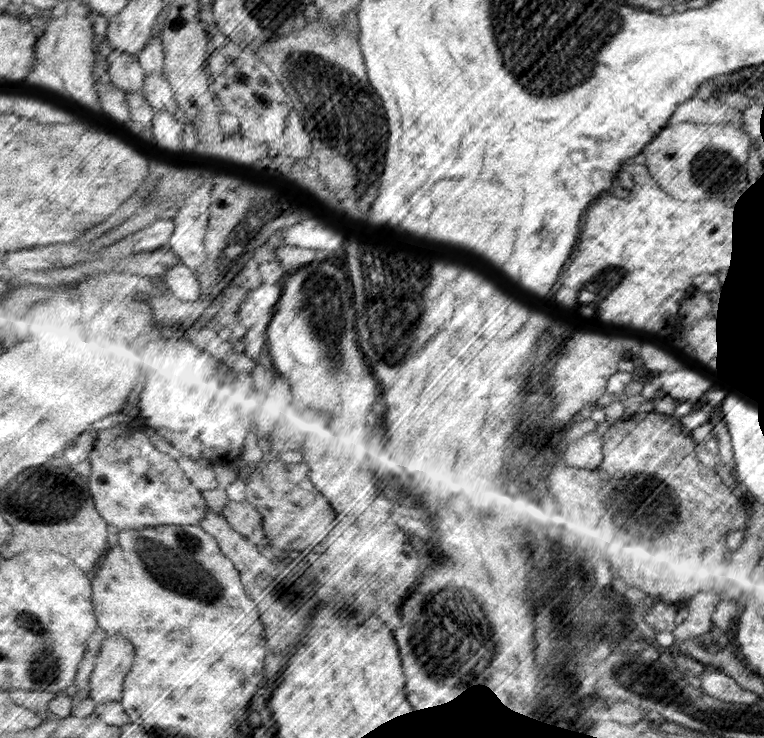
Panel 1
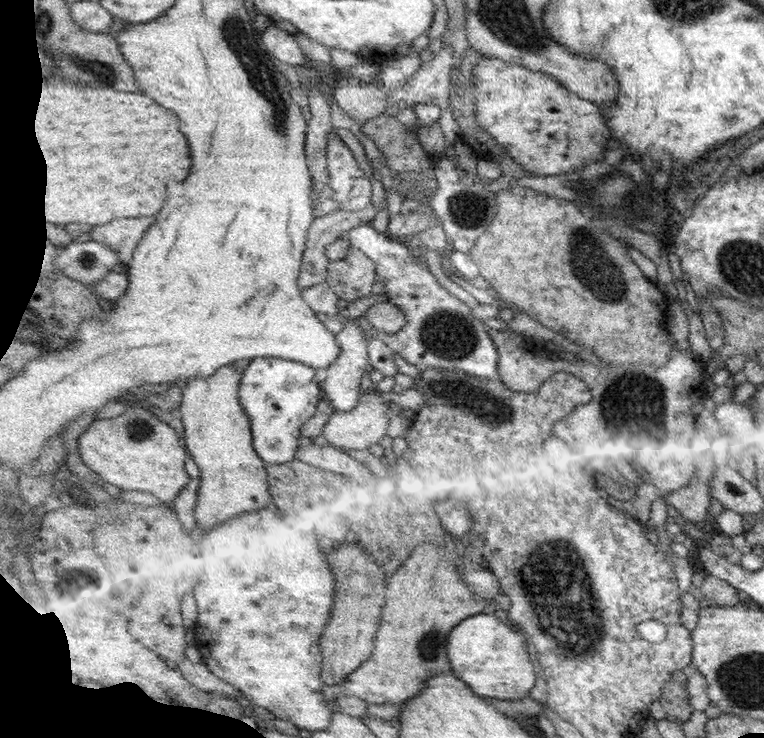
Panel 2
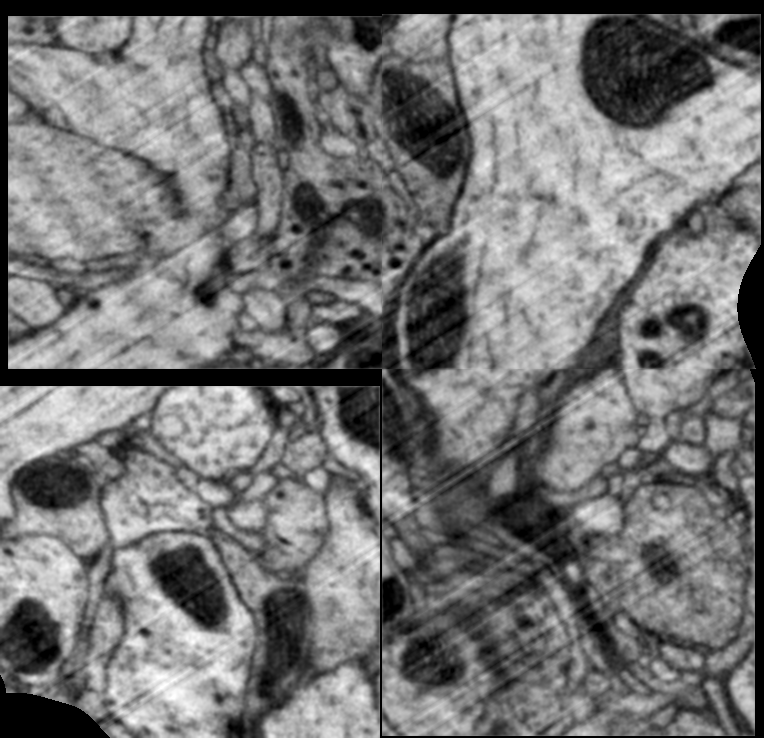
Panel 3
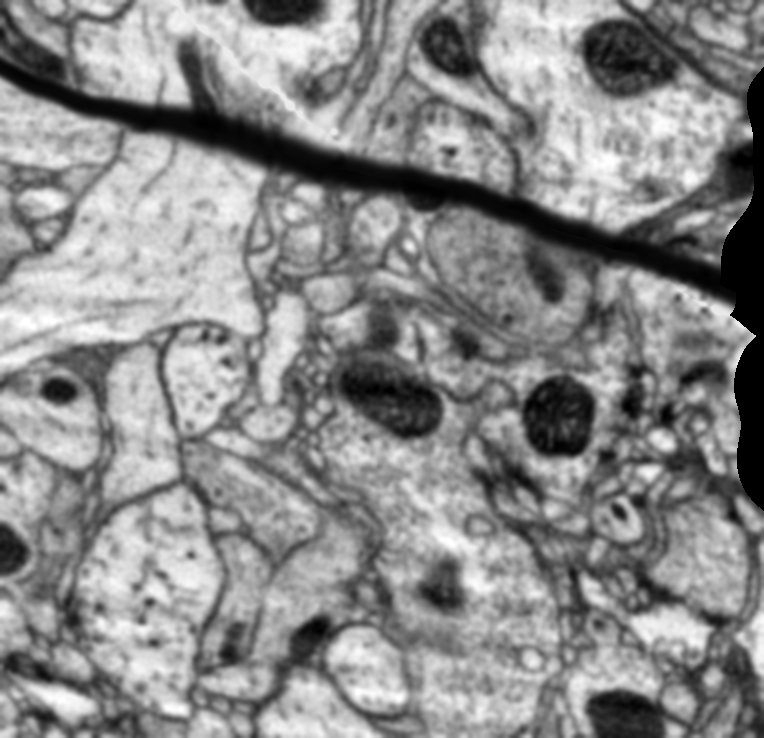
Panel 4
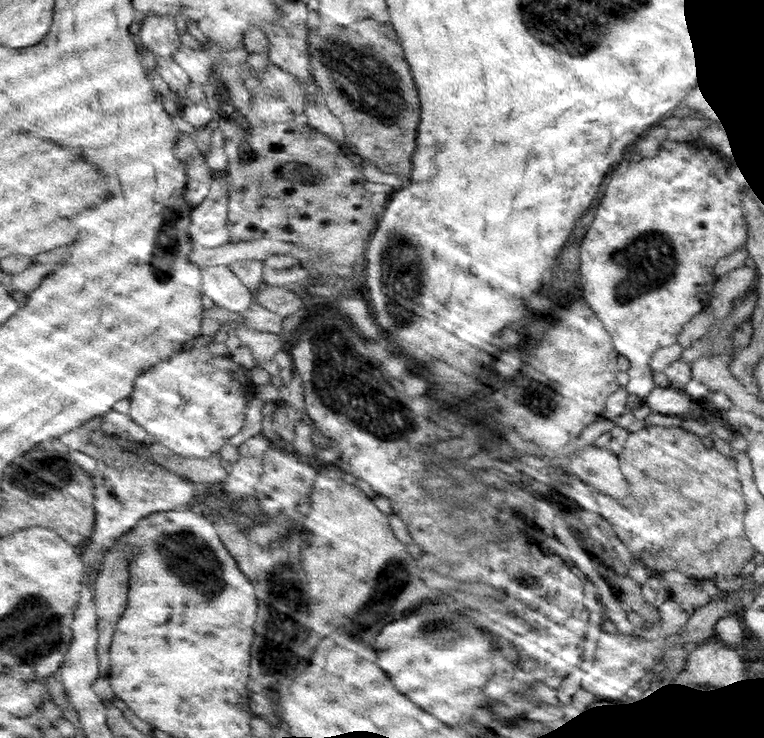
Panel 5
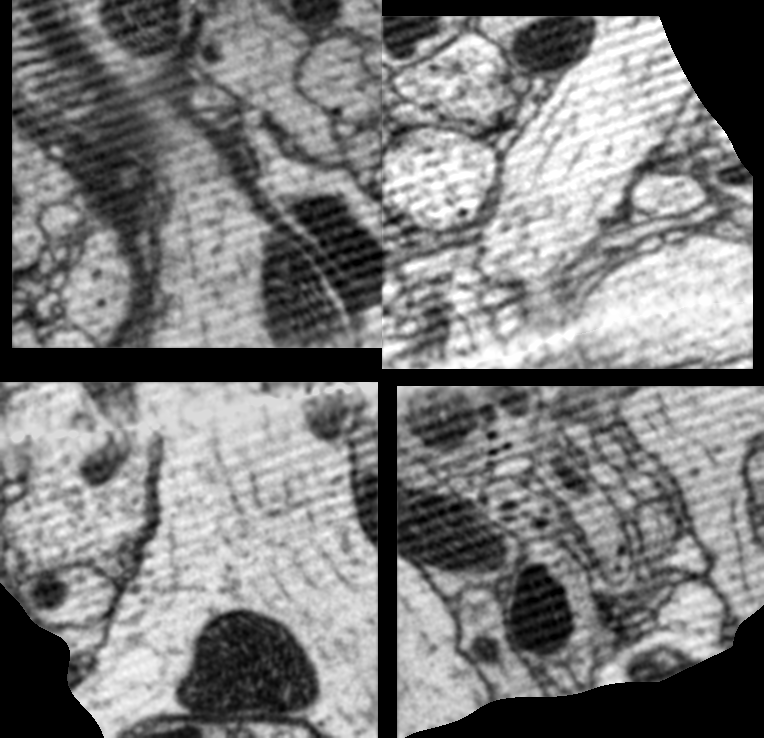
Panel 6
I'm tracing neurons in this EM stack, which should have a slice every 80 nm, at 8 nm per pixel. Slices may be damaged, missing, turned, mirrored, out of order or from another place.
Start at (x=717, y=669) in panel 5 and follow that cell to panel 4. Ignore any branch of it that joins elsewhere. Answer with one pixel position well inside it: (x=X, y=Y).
(x=678, y=702)

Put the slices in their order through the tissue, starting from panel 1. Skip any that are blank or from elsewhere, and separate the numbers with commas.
1, 6, 3, 5, 4, 2

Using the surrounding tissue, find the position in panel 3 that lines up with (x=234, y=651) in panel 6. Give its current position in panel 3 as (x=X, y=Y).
(x=642, y=94)

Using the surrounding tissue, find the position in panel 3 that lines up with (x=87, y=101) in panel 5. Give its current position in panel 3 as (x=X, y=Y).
(x=154, y=115)

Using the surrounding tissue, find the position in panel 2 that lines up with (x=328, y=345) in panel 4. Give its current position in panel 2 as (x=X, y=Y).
(x=397, y=357)

